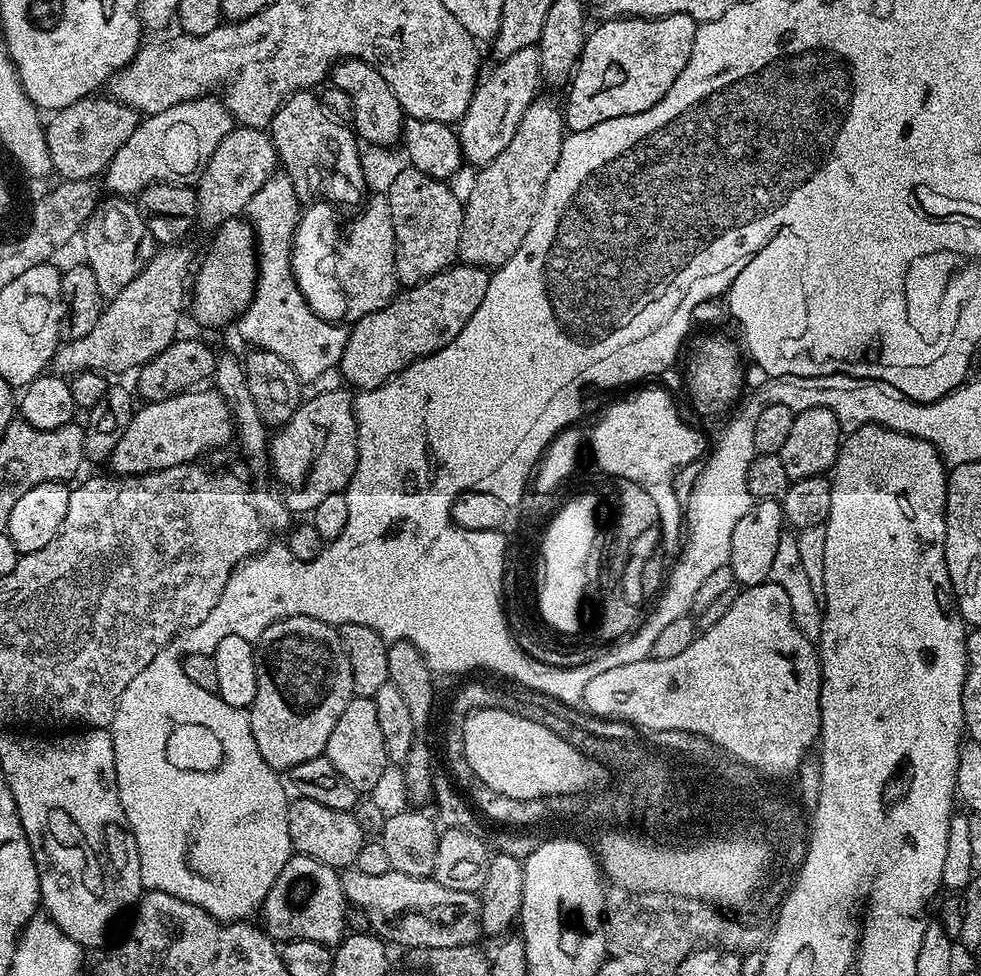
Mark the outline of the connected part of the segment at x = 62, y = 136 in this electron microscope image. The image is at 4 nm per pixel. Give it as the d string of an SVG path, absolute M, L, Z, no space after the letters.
M85 98L65 108L55 109L47 117L44 137L50 150L53 173L60 180L90 180L99 177L118 150L134 134L141 113L111 98Z

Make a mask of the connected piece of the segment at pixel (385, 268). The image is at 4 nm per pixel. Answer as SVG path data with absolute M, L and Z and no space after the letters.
M382 194L373 195L365 206L351 224L347 236L345 233L332 266L335 283L346 296L345 319L350 322L361 320L368 314L384 309L400 286L396 276L393 216L390 214L387 197Z

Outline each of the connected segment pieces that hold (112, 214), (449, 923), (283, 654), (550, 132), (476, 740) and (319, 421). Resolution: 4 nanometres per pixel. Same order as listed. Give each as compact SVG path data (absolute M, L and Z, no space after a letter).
M128 198L101 199L82 229L84 256L87 266L94 270L94 282L106 298L117 296L148 265L150 258L158 251L156 239L148 235L148 228L139 207Z
M348 870L340 882L349 905L366 914L371 931L389 945L427 950L476 944L481 939L480 902L475 892L446 890L429 877L394 871L371 875Z
M291 616L285 620L274 622L260 635L259 640L255 641L254 647L256 650L258 694L254 694L252 707L247 709L250 730L254 734L254 742L256 743L258 754L262 754L264 761L266 761L276 773L284 774L302 762L310 762L310 758L318 758L327 753L330 734L334 731L334 726L337 724L338 718L342 718L342 710L346 710L346 706L354 698L352 691L354 678L350 674L350 658L346 658L346 650L342 646L342 638L340 637L339 631L337 631L333 625L322 622L318 618L306 618L305 616Z
M543 98L533 100L526 114L522 114L522 122L518 122L518 130L514 130L514 138L510 138L506 150L475 173L476 181L468 192L468 200L466 196L463 201L459 255L463 263L495 270L522 246L522 238L530 234L530 226L534 226L534 218L538 218L546 178L550 178L554 166L558 166L565 135L561 105Z
M479 708L463 717L464 749L472 775L496 790L516 799L583 793L593 786L596 772L593 761L570 742L558 738L554 730L546 730L530 718L522 718L501 708Z
M320 390L301 403L300 408L271 437L268 446L268 458L270 461L270 472L276 475L279 491L284 498L289 512L293 514L311 514L322 502L322 498L335 492L344 492L348 483L352 481L352 475L358 462L358 430L356 429L356 410L353 397L347 396L344 390Z

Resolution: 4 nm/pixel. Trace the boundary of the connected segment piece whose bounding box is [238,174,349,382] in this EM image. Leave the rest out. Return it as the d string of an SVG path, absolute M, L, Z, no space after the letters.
M286 174L271 176L260 190L250 198L246 209L246 219L252 225L256 234L256 293L252 295L252 301L247 308L240 313L238 325L240 324L240 336L252 348L270 350L270 354L278 354L290 365L290 370L298 374L301 382L314 382L326 370L336 368L340 363L342 354L346 350L349 329L343 328L343 323L332 323L324 321L317 313L312 312L311 306L295 280L294 270L291 266L292 240L295 238L296 227L299 226L302 213L301 193L297 192L292 180Z

